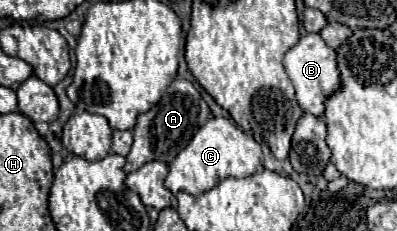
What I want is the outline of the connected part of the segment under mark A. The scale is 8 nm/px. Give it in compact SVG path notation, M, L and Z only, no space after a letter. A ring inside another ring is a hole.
M174 79L164 97L150 111L138 117L134 127L134 143L132 143L132 131L114 131L112 151L122 157L128 155L124 165L126 173L140 169L148 161L170 163L188 145L188 141L192 141L196 129L200 129L200 125L204 125L208 119L210 119L210 107L202 99L200 91L186 79Z

